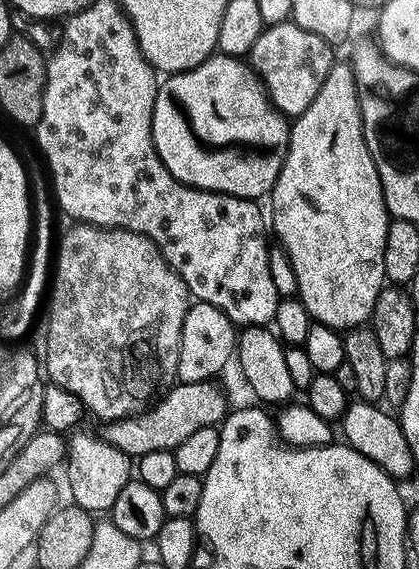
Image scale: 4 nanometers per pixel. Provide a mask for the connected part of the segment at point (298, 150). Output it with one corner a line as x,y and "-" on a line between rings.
339,60
333,64
331,70
328,72
327,78
324,80
323,86
320,88
319,94
316,95
308,107
294,120
296,121
291,128
289,136
287,134
288,145
284,160
277,175
277,180
269,194
269,200
271,200
271,206
273,208
273,228
284,246
282,249
285,255
292,264
298,282
297,296
303,302
304,308
308,310
309,316
316,323
327,325
329,328
334,328
340,332
350,328
362,327
372,317
377,306
375,304
381,288
386,283
385,248
387,230
389,229
391,217
385,205
381,180
377,174
377,167
364,141
356,78
354,77
350,63

